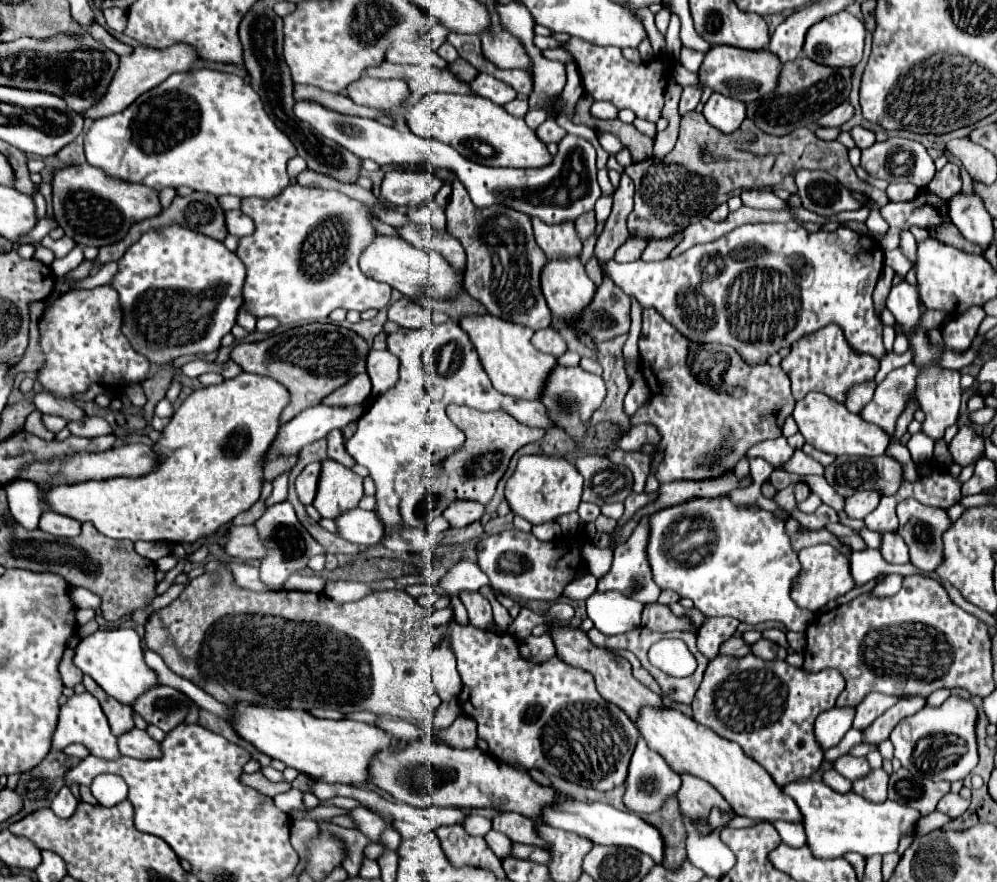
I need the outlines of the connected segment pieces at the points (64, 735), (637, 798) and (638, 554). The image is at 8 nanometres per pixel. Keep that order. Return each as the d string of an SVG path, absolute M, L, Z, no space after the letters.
M88 691L82 695L72 695L62 707L60 707L60 717L58 717L58 725L56 731L52 735L52 749L62 751L66 745L70 743L80 743L84 745L90 755L102 757L102 759L118 759L120 751L118 751L118 741L110 731L108 719L98 703L98 699L94 695L90 695Z
M638 739L638 745L634 749L628 777L626 777L626 793L624 793L624 805L628 811L634 813L654 813L662 809L662 805L674 797L680 789L680 775L670 769L670 765L664 761L664 757L656 751L652 751L642 739Z
M648 517L642 519L642 523L634 529L634 533L630 535L630 539L624 545L618 545L614 549L612 569L604 579L598 581L598 591L616 589L616 591L622 591L624 595L640 601L640 603L656 601L662 589L652 579L652 571L650 571L650 565L648 565L648 559L646 559L646 545L648 545Z

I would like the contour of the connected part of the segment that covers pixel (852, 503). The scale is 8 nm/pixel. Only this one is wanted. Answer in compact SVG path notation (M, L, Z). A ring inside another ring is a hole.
M860 491L844 501L844 511L850 519L864 519L878 507L880 495L876 491Z

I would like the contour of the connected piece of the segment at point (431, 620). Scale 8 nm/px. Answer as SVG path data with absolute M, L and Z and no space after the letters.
M434 609L430 613L430 617L426 619L426 629L434 629L438 625L446 625L452 617L452 611L450 609Z

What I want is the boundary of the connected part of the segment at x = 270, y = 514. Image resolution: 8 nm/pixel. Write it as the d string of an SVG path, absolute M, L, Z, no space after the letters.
M288 501L268 507L266 513L256 523L258 523L260 537L264 539L264 543L268 547L268 555L262 559L262 565L260 565L260 579L268 589L274 589L274 591L284 589L286 579L296 569L304 569L310 557L326 555L324 547L318 545L318 541L302 527L302 523L298 521L298 517L296 517L296 513Z

